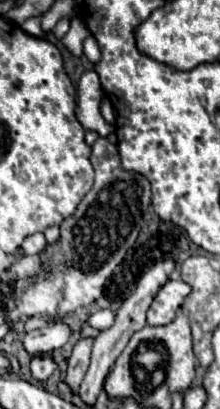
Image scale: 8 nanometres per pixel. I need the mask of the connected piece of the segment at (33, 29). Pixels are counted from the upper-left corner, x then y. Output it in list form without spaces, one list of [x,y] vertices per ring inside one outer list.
[[[29,18],[21,24],[21,30],[27,32],[29,36],[35,36],[35,38],[41,38],[41,18]]]

